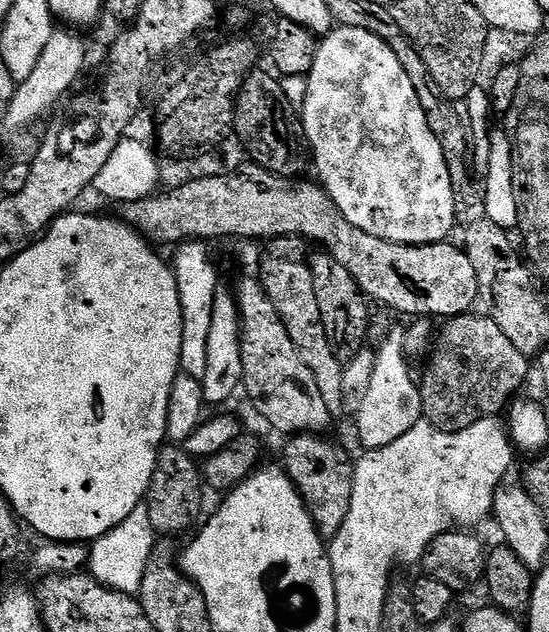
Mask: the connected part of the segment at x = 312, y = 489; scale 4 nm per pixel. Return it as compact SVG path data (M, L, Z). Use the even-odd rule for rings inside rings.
M318 432L288 436L281 465L303 494L303 500L311 510L311 518L318 527L319 534L325 539L330 539L337 535L337 531L341 531L342 525L345 524L345 515L349 515L355 466L353 457L350 457L337 442L330 441L327 437L329 436L320 435Z

